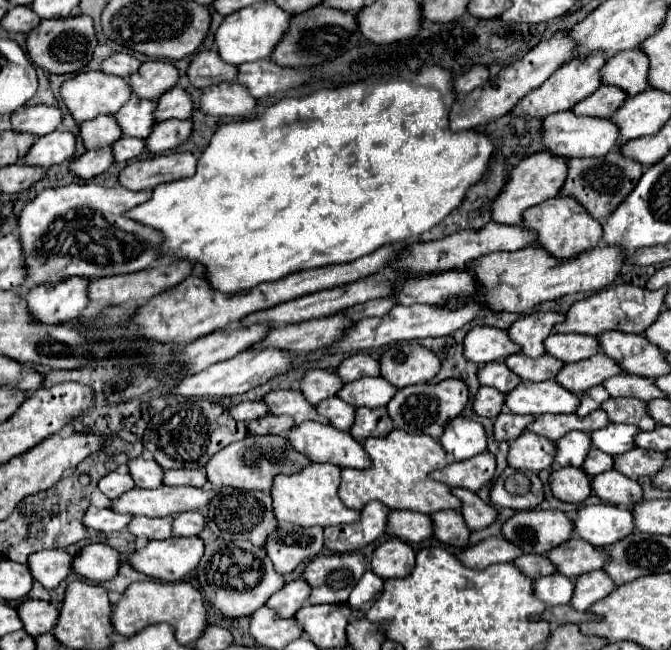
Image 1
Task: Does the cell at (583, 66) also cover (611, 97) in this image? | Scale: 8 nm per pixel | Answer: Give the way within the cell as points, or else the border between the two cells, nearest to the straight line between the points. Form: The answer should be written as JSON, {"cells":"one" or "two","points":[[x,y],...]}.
{"cells":"two","points":[[572,110],[580,101],[589,97],[603,84]]}

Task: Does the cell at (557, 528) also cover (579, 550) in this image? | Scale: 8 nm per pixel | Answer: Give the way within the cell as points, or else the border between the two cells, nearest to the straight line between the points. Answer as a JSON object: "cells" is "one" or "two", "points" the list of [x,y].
{"cells":"two","points":[[547,554],[551,552],[552,549],[558,547],[558,545],[563,545],[566,541],[569,541],[571,539],[571,536],[574,535]]}

